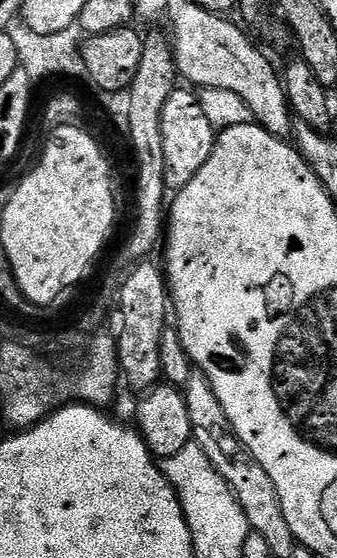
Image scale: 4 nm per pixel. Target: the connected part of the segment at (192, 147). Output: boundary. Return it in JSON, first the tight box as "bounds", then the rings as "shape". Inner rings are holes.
{"bounds":[161,89,218,191],"shape":[[[174,89],[172,96],[163,104],[161,132],[163,134],[163,160],[165,161],[165,185],[170,191],[182,190],[207,164],[217,143],[218,131],[214,130],[211,120],[207,120],[201,107],[200,97],[192,89]]]}

